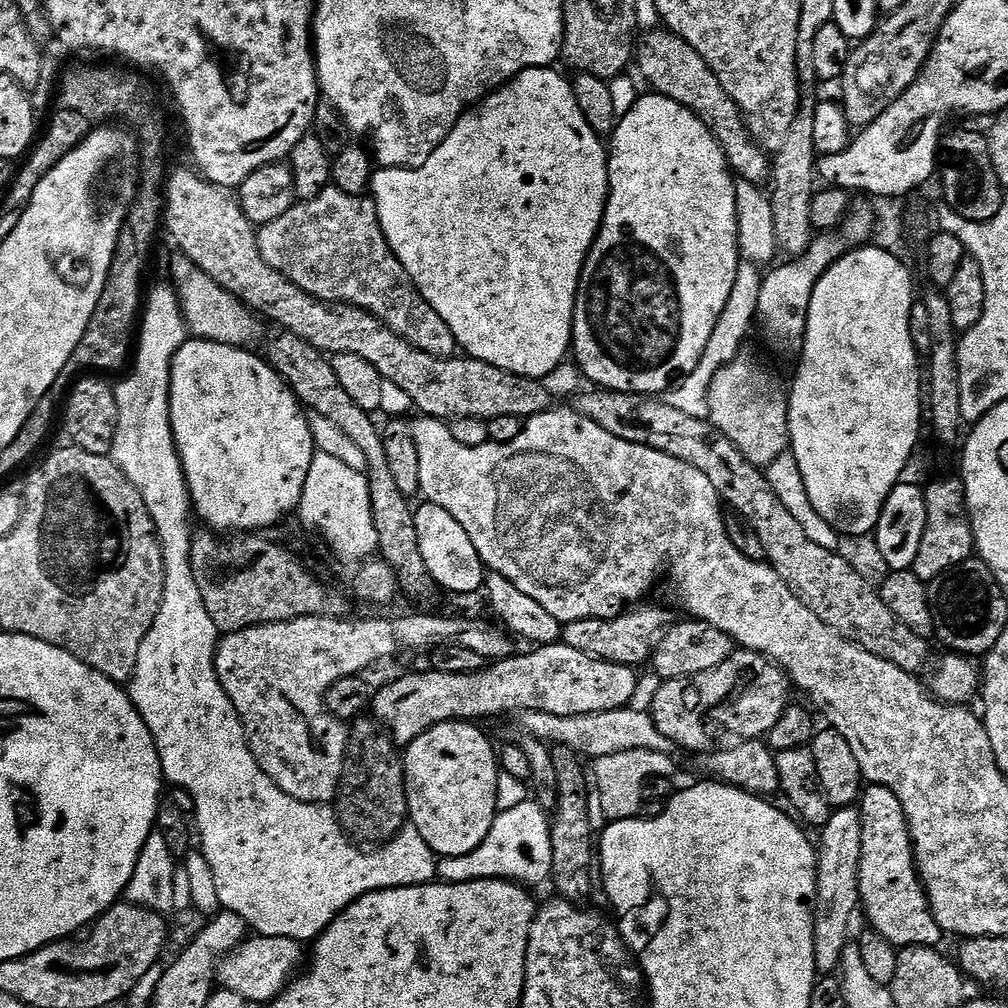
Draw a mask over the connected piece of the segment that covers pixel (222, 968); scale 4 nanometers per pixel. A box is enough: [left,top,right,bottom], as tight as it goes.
[218,935,306,1005]

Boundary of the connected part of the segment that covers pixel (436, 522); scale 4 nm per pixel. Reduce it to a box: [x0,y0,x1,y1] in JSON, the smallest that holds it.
[415,503,486,596]

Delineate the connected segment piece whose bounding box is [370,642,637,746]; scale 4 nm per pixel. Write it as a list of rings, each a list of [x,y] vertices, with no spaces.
[[[563,642],[542,645],[535,650],[528,650],[525,656],[513,654],[507,660],[501,660],[485,667],[482,672],[474,674],[446,674],[435,670],[416,672],[413,676],[404,676],[384,689],[377,691],[372,697],[371,715],[377,724],[392,737],[397,745],[407,746],[417,740],[426,730],[435,724],[449,722],[480,722],[483,716],[500,716],[503,712],[541,712],[542,714],[558,714],[559,716],[585,716],[586,714],[602,714],[610,710],[627,708],[636,696],[635,667],[627,664],[615,664],[605,660],[595,660],[582,650],[574,650]]]

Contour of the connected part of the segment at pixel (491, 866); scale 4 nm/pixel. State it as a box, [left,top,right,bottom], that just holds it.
[438,802,552,886]

